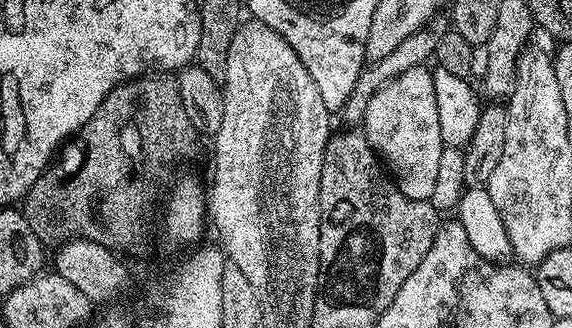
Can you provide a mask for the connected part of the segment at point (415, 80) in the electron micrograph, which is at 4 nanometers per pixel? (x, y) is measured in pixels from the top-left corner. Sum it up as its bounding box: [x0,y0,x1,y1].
[362,66,444,202]

